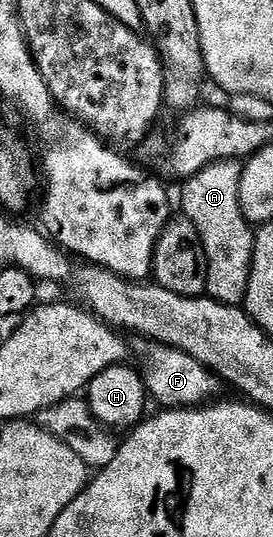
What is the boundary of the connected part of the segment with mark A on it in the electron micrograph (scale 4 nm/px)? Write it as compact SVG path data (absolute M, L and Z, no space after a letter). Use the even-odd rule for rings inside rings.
M238 160L216 161L198 174L184 182L181 197L182 214L195 221L195 229L199 229L199 237L203 241L203 249L207 257L207 289L205 295L219 301L223 305L240 307L247 297L247 285L251 281L253 269L254 228L245 219L242 206L239 205L239 182L242 181L243 165Z

